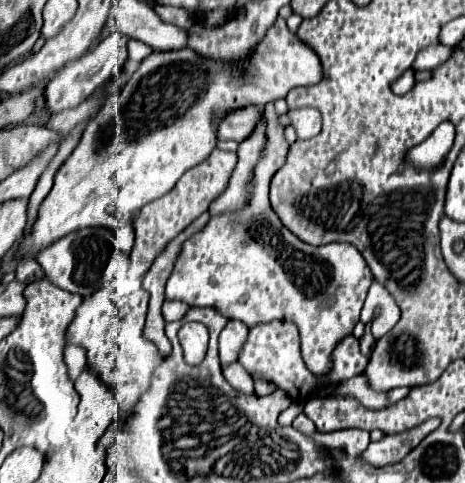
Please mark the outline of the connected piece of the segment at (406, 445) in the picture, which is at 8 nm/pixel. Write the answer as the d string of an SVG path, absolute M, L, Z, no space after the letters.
M429 419L425 423L421 423L419 427L407 429L405 433L397 433L397 435L387 435L377 443L371 443L361 459L373 467L385 467L385 465L393 465L399 463L411 449L415 449L431 431L435 431L441 425L439 419Z

